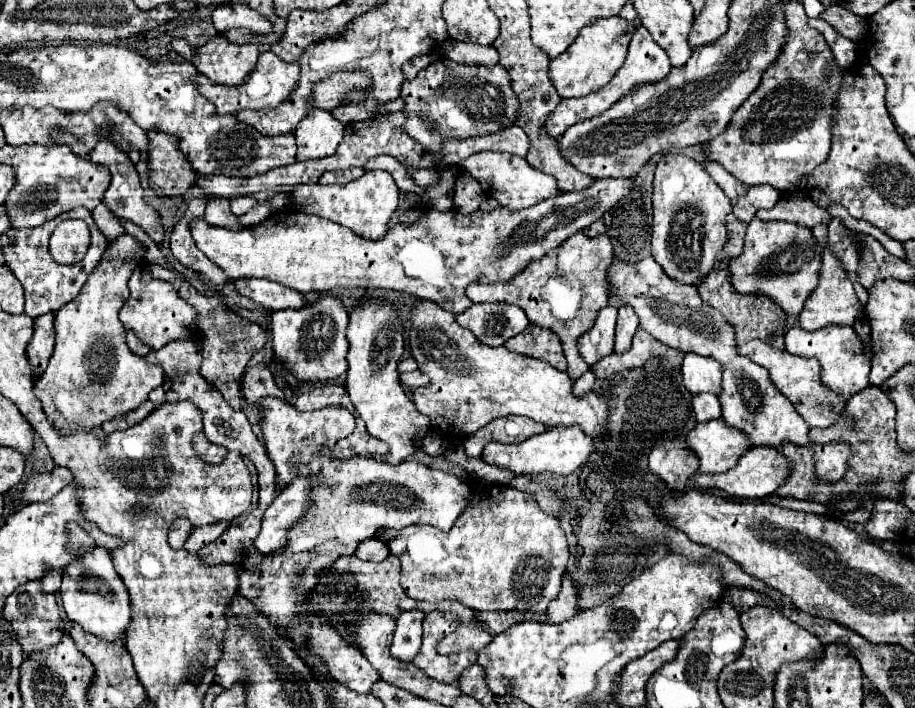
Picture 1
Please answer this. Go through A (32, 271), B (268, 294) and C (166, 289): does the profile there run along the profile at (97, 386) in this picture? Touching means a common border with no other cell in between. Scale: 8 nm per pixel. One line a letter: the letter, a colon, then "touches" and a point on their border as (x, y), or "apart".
A: touches (86, 279)
B: apart
C: touches (127, 296)

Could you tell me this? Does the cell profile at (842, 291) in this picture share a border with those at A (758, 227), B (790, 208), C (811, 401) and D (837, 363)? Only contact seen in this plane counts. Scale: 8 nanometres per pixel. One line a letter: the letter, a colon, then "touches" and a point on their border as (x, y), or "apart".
A: touches (819, 269)
B: touches (819, 223)
C: apart
D: touches (824, 327)

